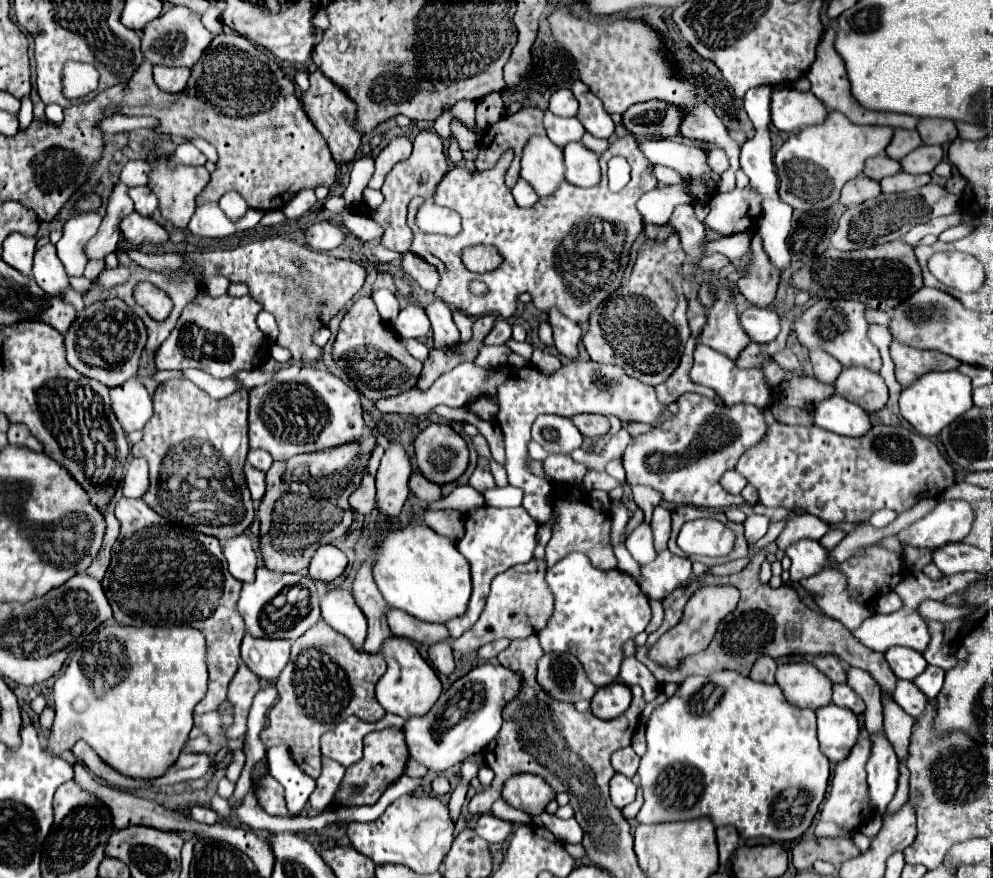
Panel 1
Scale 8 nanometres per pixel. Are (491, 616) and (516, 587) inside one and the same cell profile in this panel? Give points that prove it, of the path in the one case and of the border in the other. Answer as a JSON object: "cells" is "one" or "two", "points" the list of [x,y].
{"cells":"one","points":[[501,599]]}

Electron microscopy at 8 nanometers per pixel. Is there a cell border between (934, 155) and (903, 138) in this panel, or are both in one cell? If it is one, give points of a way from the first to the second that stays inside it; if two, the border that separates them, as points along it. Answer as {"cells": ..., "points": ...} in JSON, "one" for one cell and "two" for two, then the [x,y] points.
{"cells":"two","points":[[900,162],[908,153],[911,153],[923,144]]}

